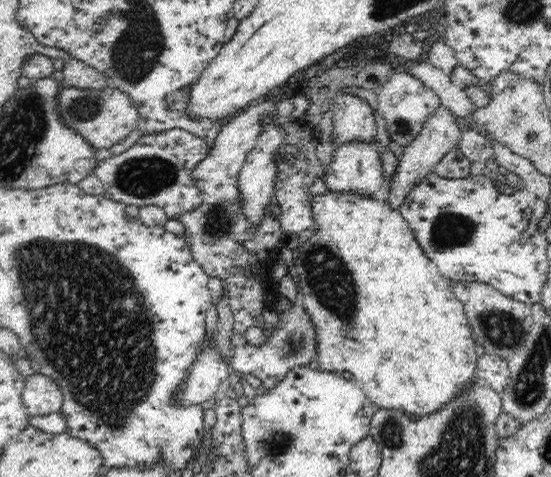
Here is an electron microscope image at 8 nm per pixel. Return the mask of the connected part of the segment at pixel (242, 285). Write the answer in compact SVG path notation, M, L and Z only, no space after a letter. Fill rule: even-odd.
M277 88L259 102L249 104L239 114L225 121L210 154L199 162L192 172L195 184L202 192L202 205L196 211L184 212L180 216L180 221L186 228L184 237L191 247L195 261L210 277L220 276L227 287L234 317L230 342L235 347L246 344L247 330L258 330L263 326L263 310L275 309L274 305L280 295L278 283L270 277L267 268L278 262L275 248L279 246L280 241L285 243L289 234L283 232L278 219L273 219L270 211L256 229L249 225L247 217L241 212L237 174L245 164L248 152L256 145L265 120L277 115L276 104L286 98L285 93L282 88ZM243 266L254 266L256 276L259 277L243 277L243 273L239 271Z

